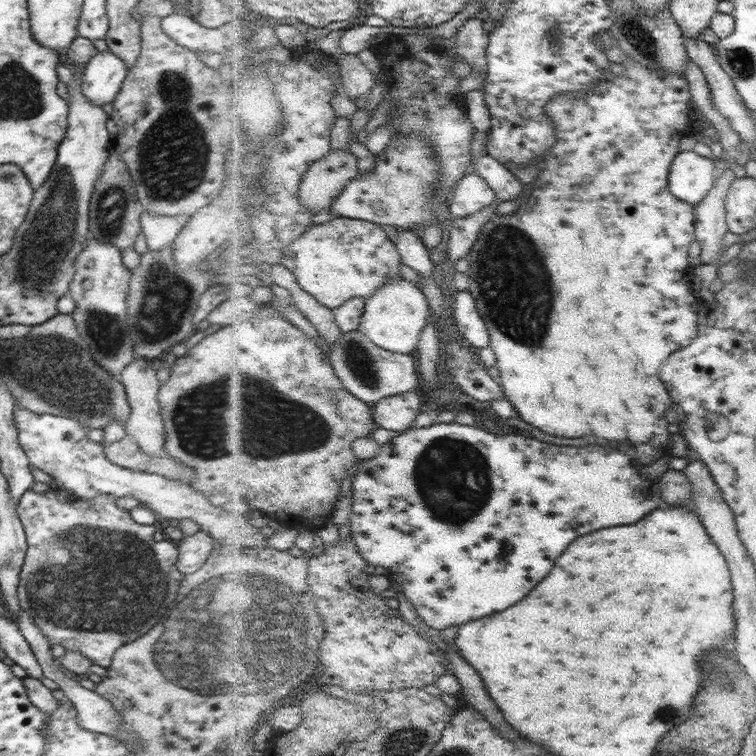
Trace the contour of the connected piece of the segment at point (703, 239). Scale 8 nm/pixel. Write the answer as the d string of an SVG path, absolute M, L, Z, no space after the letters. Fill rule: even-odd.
M728 168L720 172L714 189L695 206L697 208L697 240L701 246L700 257L704 264L723 262L722 240L729 231L725 220L725 200L735 176Z

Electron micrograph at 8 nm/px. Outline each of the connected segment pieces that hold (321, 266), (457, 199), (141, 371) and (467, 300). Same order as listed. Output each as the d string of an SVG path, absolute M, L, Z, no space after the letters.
M338 215L327 224L313 226L300 240L293 242L284 251L282 263L294 271L304 290L311 292L325 306L338 309L354 298L366 300L373 298L378 288L382 288L386 282L390 282L392 278L402 278L404 257L399 251L397 242L390 240L386 230L380 224Z
M478 173L468 174L454 189L453 217L464 219L471 215L477 215L485 208L492 206L498 199L494 188L490 186L486 177Z
M135 358L122 370L120 381L124 385L130 406L130 415L128 415L128 421L125 424L125 432L135 440L142 451L151 457L169 457L169 454L164 450L166 429L158 400L158 391L162 383L158 380L156 371L144 358Z
M470 288L455 292L453 308L456 309L457 326L462 336L478 349L491 346L492 336L489 324L482 316L477 298Z

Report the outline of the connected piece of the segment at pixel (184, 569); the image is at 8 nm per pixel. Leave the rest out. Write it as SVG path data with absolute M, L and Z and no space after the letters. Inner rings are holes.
M202 530L192 536L182 538L180 544L178 544L178 570L184 575L194 574L207 562L207 558L215 546L214 539Z

